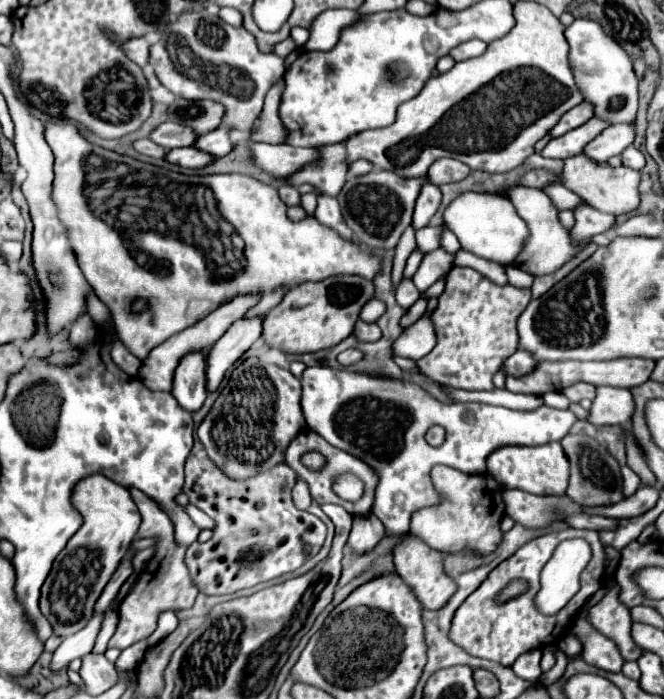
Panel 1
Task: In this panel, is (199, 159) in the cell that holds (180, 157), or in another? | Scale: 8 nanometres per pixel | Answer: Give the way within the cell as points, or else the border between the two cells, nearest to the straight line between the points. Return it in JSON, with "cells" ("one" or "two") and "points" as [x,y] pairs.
{"cells":"one","points":[[190,162]]}

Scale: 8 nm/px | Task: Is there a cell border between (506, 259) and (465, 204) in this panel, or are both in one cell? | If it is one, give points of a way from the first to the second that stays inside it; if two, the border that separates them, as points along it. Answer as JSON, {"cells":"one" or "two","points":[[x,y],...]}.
{"cells":"one","points":[[485,232]]}

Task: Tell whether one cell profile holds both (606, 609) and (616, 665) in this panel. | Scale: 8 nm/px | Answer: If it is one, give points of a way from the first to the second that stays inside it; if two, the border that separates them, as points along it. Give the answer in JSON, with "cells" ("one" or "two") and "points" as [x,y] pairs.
{"cells":"two","points":[[584,609],[590,623],[605,637],[613,639],[614,643],[618,645],[625,661]]}

